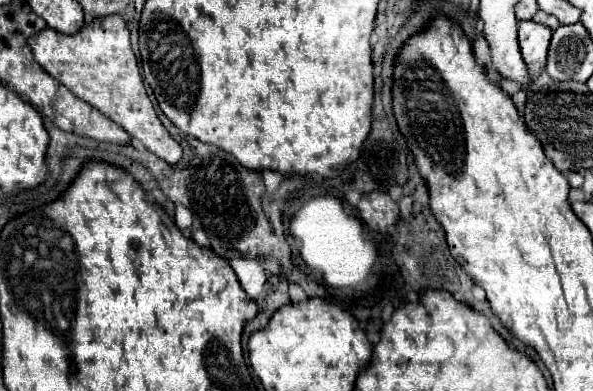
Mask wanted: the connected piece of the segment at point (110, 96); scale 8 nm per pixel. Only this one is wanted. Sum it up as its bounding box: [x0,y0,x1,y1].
[29,16,181,166]

